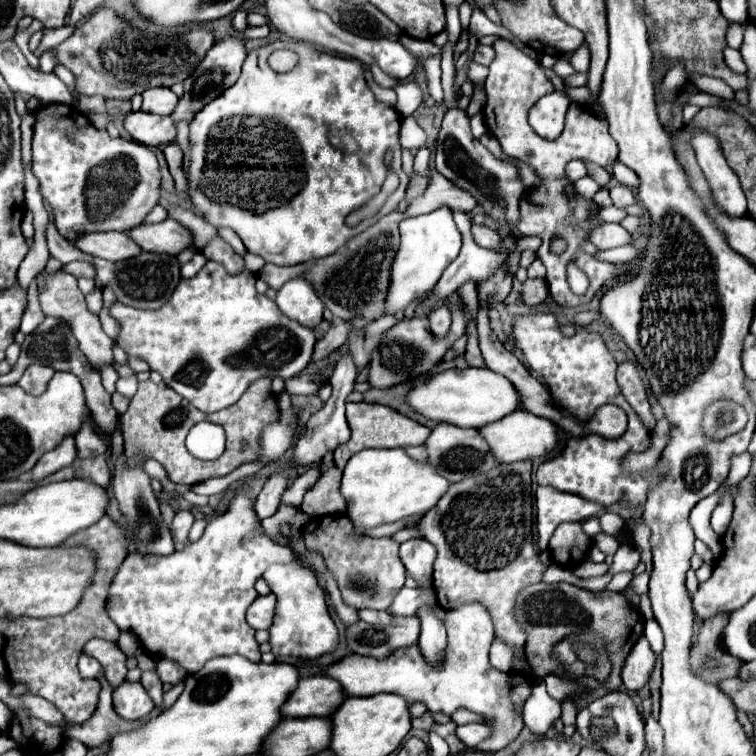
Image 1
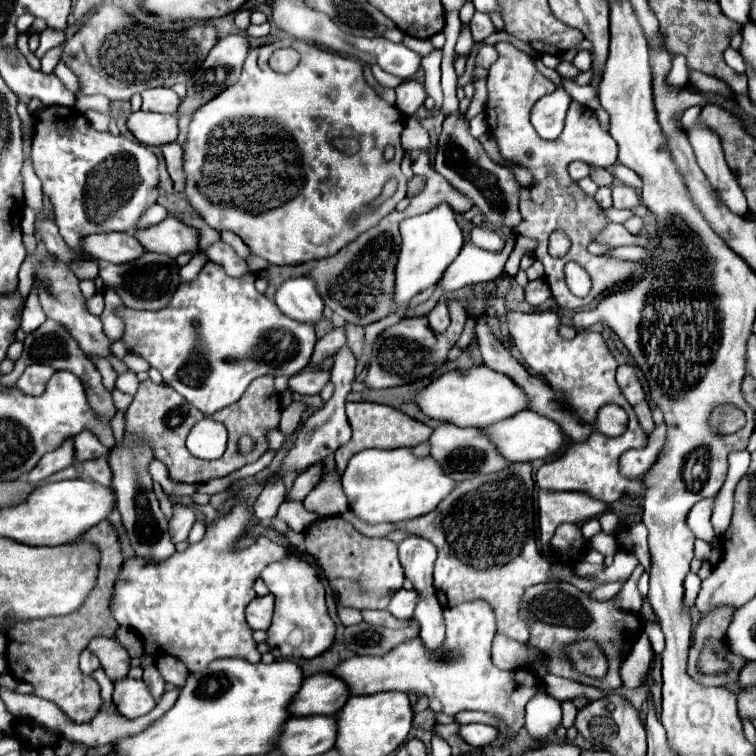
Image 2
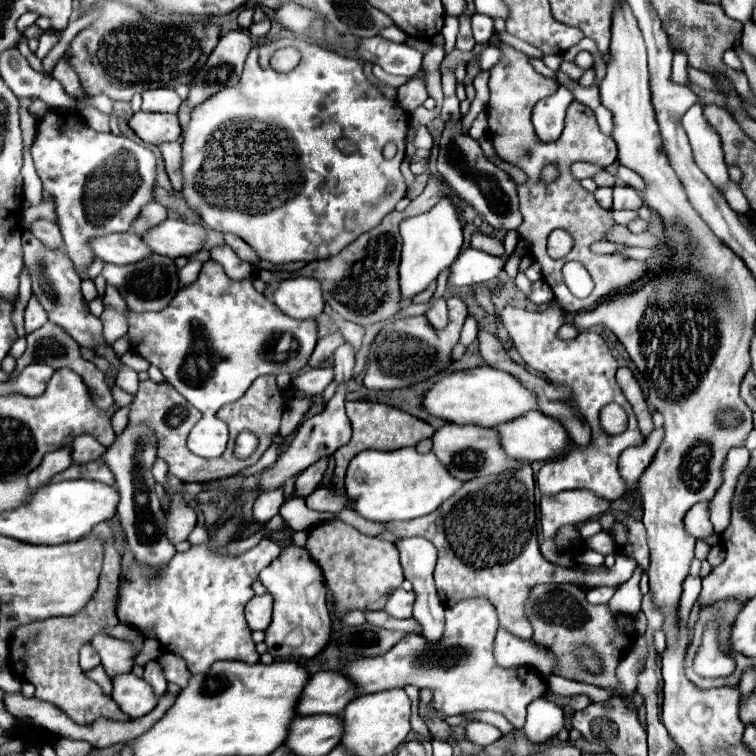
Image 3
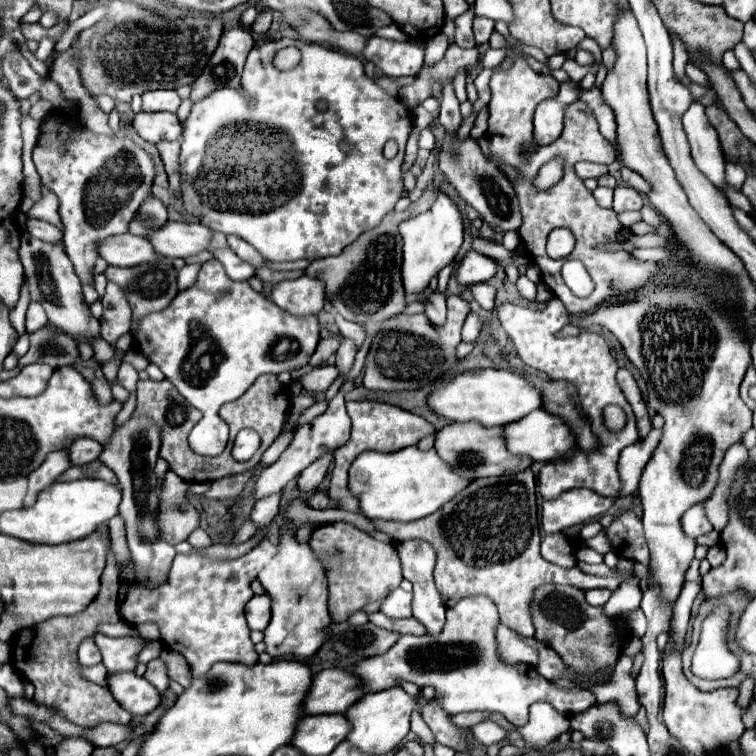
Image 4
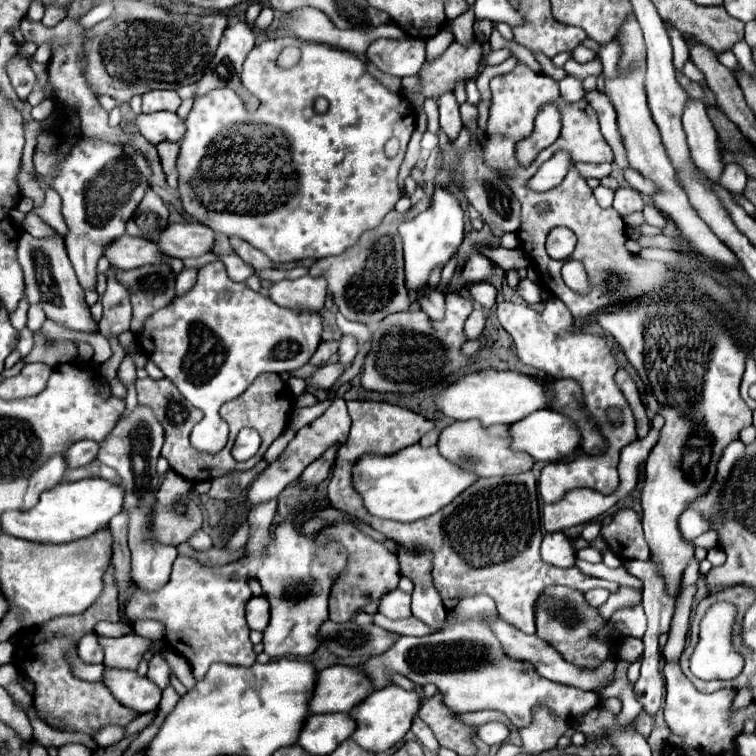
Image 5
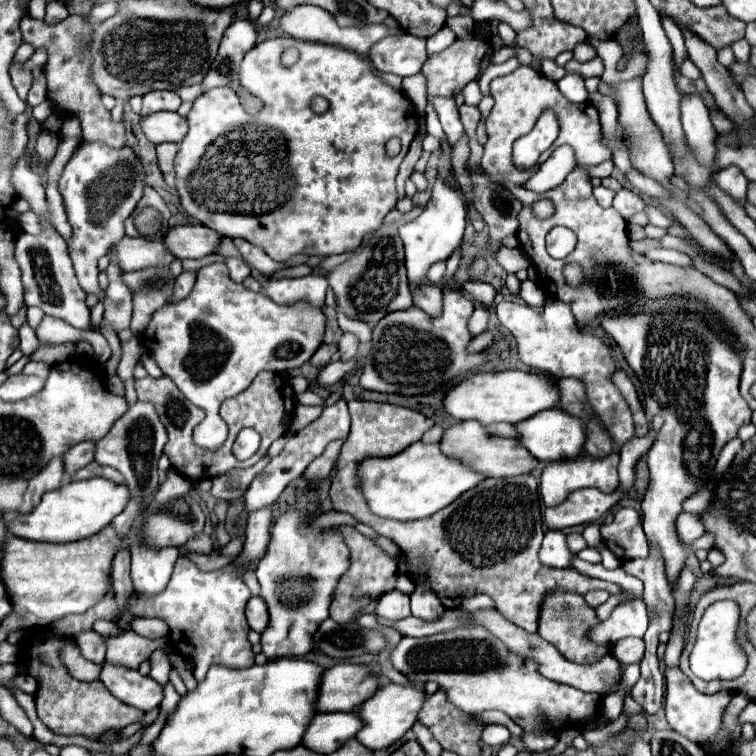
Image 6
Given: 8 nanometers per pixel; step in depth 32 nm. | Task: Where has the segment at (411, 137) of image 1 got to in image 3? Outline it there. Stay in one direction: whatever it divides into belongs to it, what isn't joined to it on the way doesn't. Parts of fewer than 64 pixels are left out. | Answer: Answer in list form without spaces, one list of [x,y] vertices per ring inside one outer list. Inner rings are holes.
[[[420,126],[420,128],[414,130],[414,146],[416,148],[426,148],[426,150],[432,148],[432,136],[430,136],[428,128]]]

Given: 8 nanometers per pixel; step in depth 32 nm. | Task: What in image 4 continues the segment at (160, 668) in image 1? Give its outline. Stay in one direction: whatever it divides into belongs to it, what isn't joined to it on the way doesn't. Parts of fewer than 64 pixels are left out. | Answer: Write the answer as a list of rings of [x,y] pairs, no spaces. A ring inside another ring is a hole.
[[[162,650],[160,658],[168,666],[168,678],[170,680],[176,680],[180,686],[188,688],[190,686],[190,680],[192,680],[192,672],[190,672],[184,656],[178,654],[178,652],[172,652],[172,650]]]

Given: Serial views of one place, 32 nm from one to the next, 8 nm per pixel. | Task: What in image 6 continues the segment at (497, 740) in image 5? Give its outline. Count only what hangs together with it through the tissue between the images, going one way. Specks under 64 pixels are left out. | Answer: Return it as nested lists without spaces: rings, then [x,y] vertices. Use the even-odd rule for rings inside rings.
[[[486,724],[482,728],[482,740],[488,746],[502,746],[502,744],[508,742],[508,738],[510,738],[510,732],[502,724]]]

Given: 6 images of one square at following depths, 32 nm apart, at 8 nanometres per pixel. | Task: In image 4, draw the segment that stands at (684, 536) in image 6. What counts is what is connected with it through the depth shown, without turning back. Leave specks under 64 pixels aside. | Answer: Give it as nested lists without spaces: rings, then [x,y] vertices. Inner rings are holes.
[[[694,504],[690,510],[686,510],[686,514],[682,516],[682,528],[690,538],[698,538],[704,536],[712,530],[712,524],[706,518],[706,512],[700,504]]]

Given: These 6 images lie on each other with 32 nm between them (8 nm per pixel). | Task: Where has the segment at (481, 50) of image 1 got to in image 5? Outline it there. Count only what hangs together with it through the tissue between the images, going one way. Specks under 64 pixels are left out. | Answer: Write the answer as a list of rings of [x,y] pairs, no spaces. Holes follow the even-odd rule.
[[[490,50],[486,54],[486,66],[496,66],[510,56],[510,50]]]

